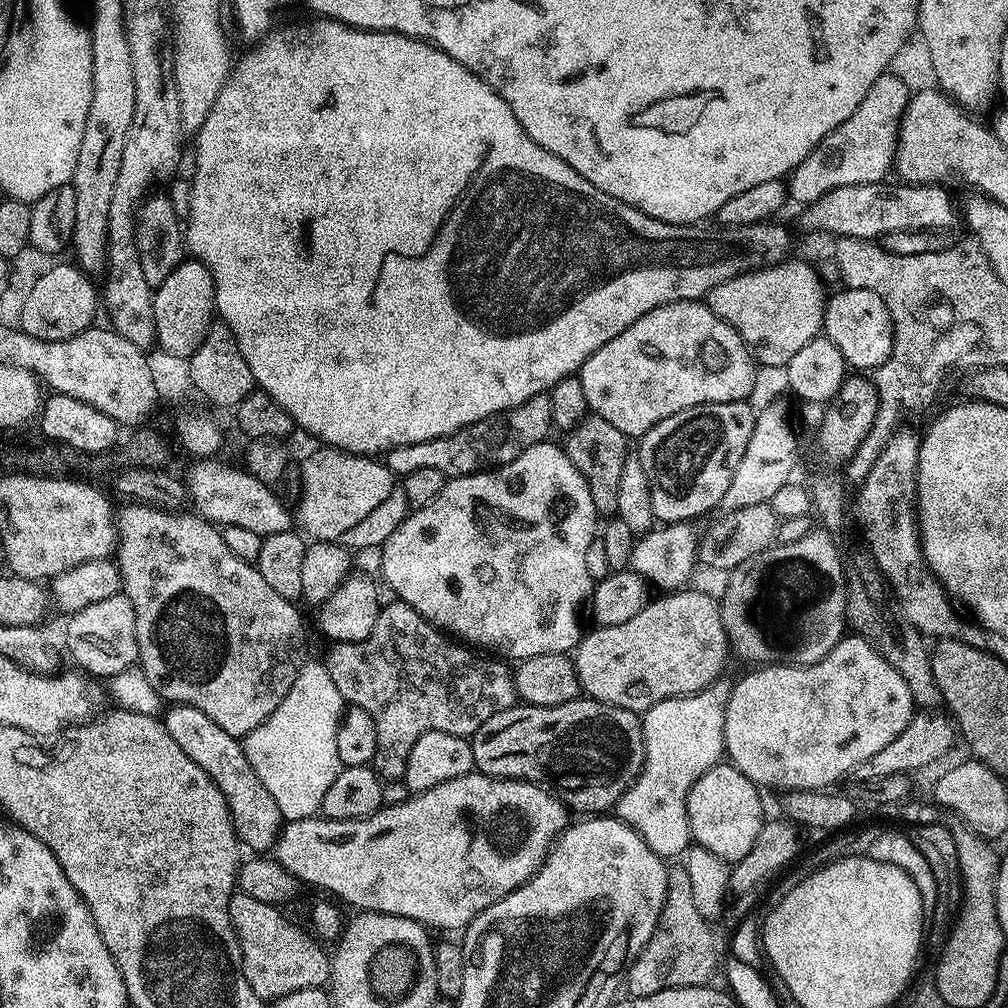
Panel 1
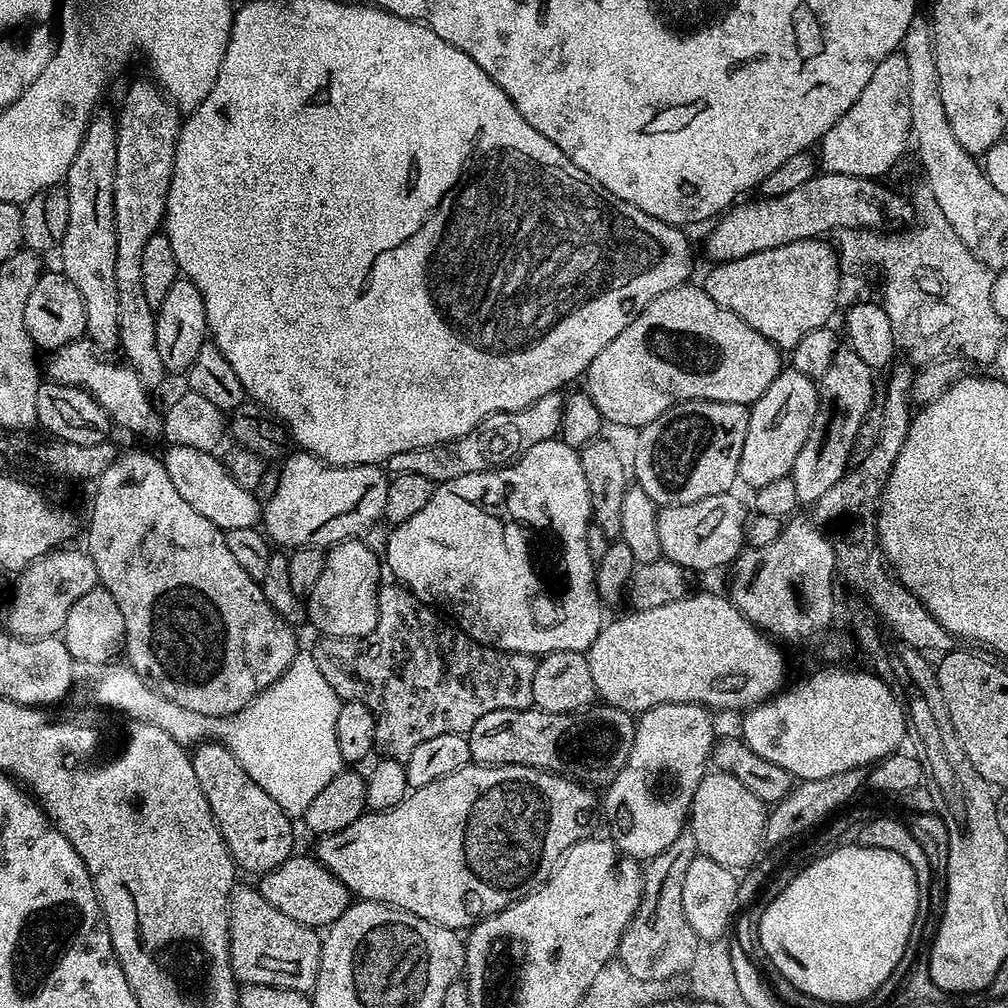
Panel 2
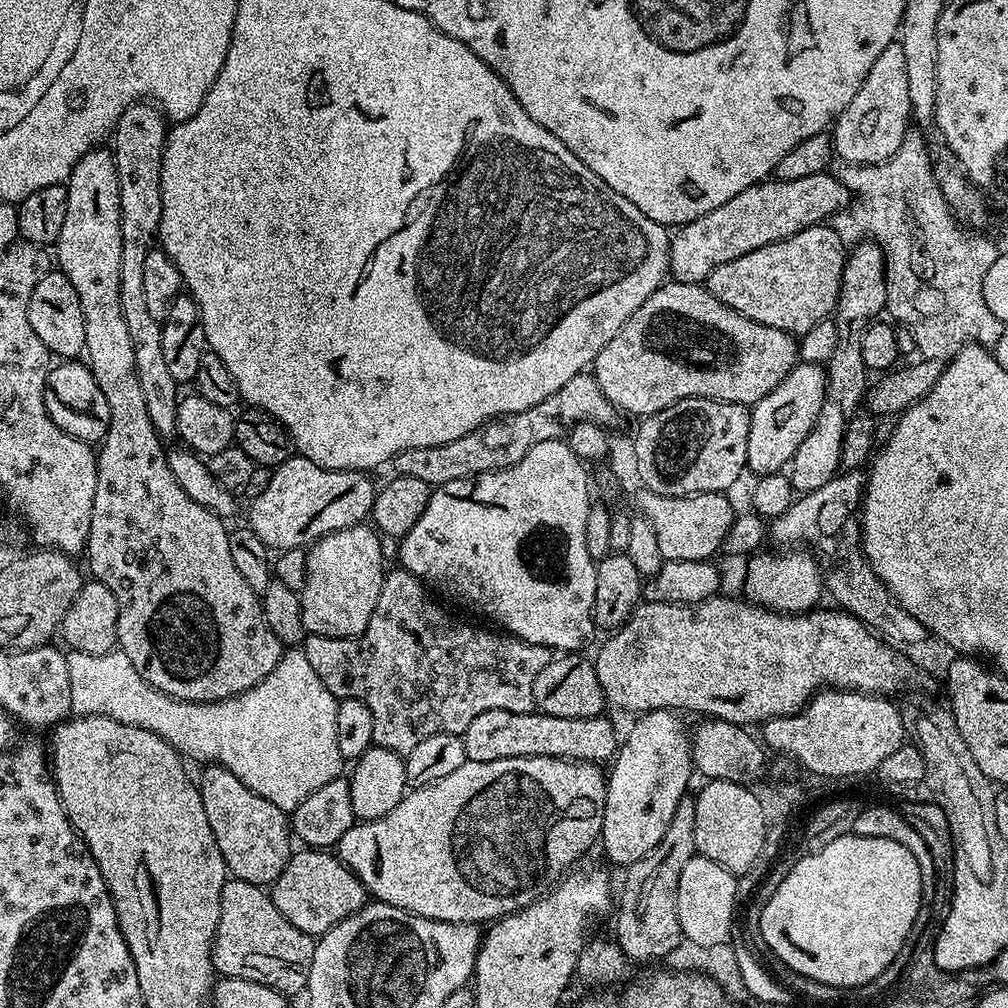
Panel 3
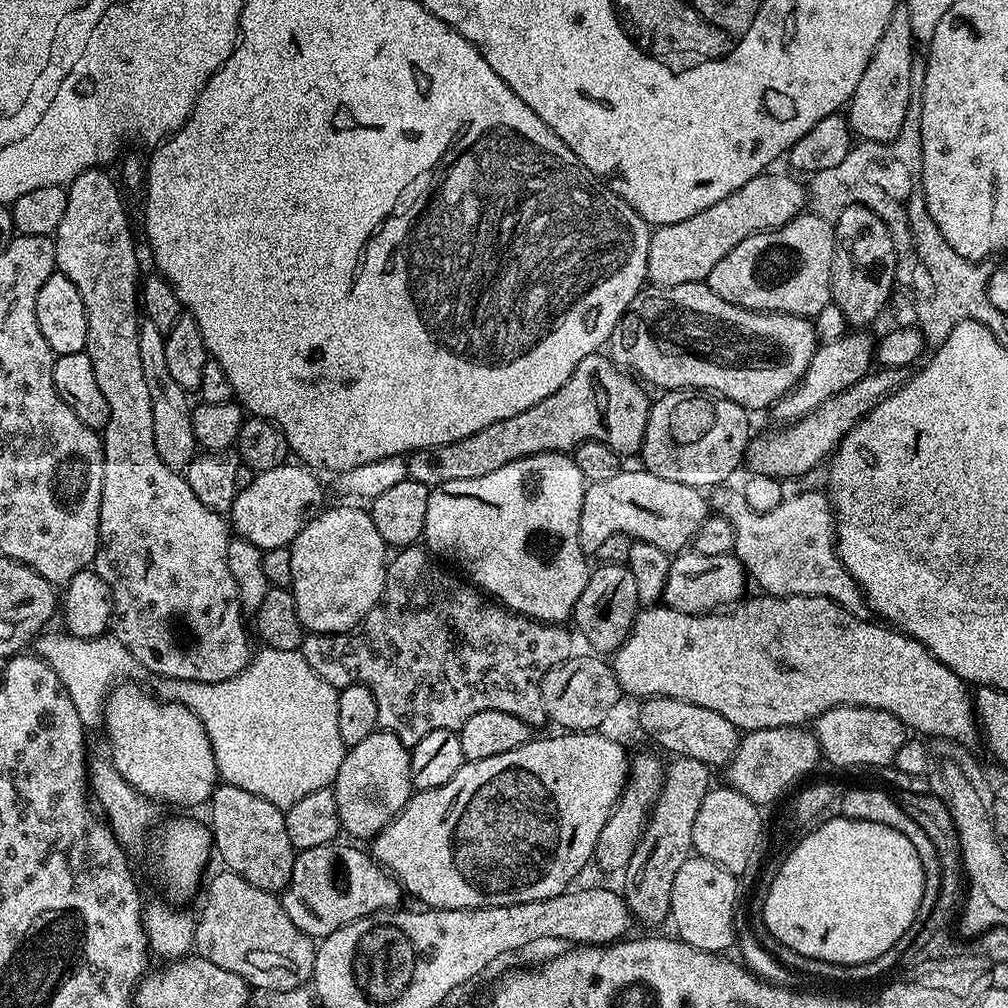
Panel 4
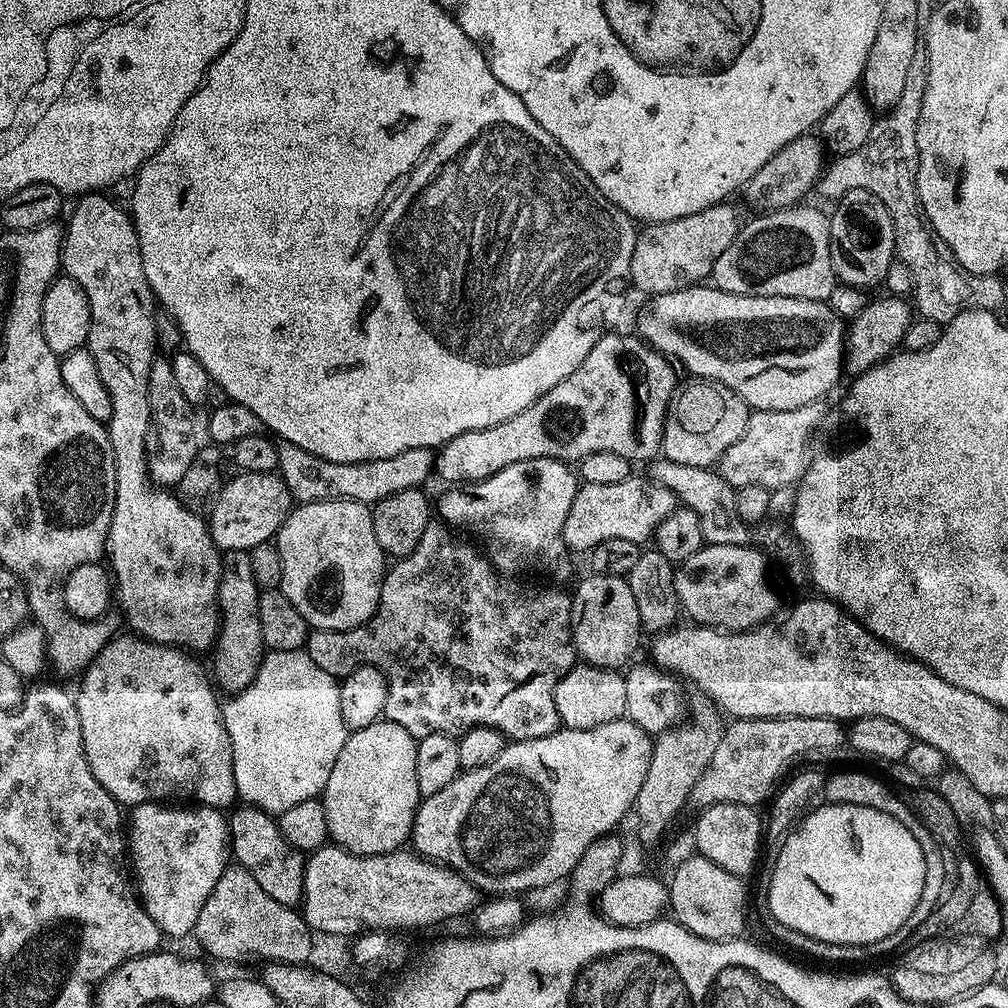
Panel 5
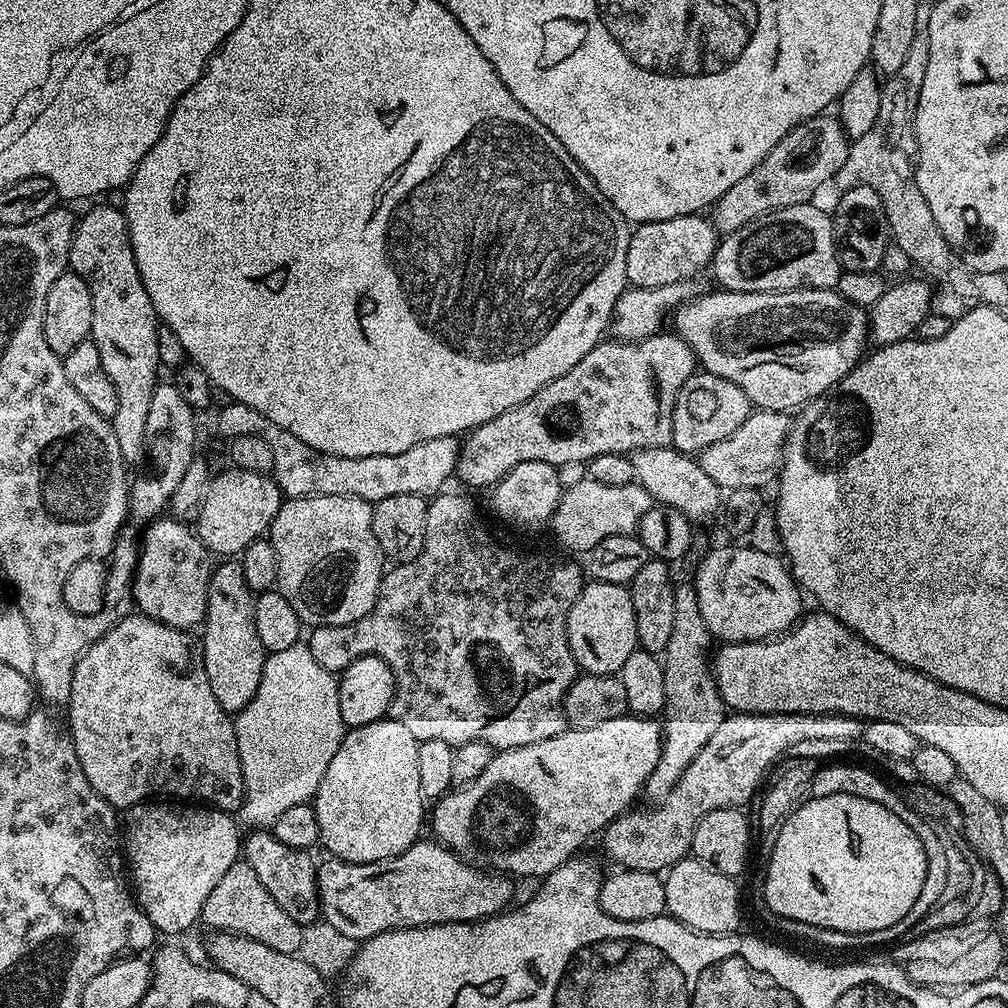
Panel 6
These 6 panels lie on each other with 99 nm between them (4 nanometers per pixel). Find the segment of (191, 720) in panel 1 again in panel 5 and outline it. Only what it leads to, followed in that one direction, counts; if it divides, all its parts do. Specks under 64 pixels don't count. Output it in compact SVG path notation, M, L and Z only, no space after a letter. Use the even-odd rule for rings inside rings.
M240 806L228 820L228 832L231 836L231 855L235 863L254 874L254 882L274 898L289 906L301 903L304 891L305 857L296 848L282 838L279 823L269 813L255 806Z

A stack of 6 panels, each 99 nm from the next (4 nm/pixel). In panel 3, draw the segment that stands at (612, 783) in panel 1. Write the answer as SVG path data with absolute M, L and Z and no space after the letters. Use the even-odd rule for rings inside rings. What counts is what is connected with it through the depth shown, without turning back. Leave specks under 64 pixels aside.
M486 710L486 714L478 714L478 718L470 722L468 729L462 733L462 739L468 759L474 762L494 762L523 756L557 756L563 760L608 762L618 751L618 736L616 740L616 728L606 717L601 714L590 718L554 718L539 710Z

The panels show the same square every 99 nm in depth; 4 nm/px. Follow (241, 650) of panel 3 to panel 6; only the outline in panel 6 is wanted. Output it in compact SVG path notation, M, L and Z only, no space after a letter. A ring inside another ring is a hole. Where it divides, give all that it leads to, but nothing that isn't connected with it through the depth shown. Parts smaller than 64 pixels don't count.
M100 204L89 210L85 216L79 217L76 233L70 246L68 268L86 282L90 290L90 306L92 307L92 335L94 346L98 346L98 354L102 358L102 367L110 374L110 382L114 382L114 390L118 390L118 411L110 418L114 438L118 438L118 450L122 450L122 458L132 462L146 452L144 435L146 434L146 414L150 414L150 398L154 394L158 377L162 372L158 362L158 317L150 302L150 294L146 294L146 286L142 286L142 278L138 274L138 262L134 258L134 250L128 233L128 223L119 207L111 208L108 204ZM156 518L142 535L139 545L140 560L137 562L136 576L132 584L135 607L143 615L152 620L162 622L170 628L192 630L192 627L203 625L204 616L208 612L208 580L214 571L213 565L208 565L210 553L195 531L187 523L181 523L173 518L160 520Z

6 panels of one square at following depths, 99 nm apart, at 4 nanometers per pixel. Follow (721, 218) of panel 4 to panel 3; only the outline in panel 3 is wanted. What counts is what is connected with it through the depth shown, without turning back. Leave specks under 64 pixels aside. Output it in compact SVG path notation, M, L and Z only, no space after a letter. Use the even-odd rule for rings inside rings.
M826 171L793 180L775 178L761 180L760 183L742 190L742 194L734 194L730 202L722 202L718 210L710 210L710 214L702 214L702 218L694 218L694 222L679 225L668 245L668 270L671 279L681 280L683 284L707 281L708 275L718 266L726 266L726 262L734 262L734 258L742 258L742 254L750 254L750 250L782 242L810 226L825 223L841 211L850 200L850 193L844 187L843 179L836 177L835 180L832 175L831 171Z

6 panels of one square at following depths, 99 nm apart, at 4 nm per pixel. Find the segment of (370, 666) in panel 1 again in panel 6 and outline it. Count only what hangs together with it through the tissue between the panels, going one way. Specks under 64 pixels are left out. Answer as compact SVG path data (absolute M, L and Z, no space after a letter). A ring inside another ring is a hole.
M441 491L431 497L426 514L426 542L422 542L422 554L405 564L395 565L391 570L385 571L380 581L380 593L370 610L358 622L346 626L326 626L321 624L313 627L312 632L307 633L306 643L310 654L314 654L318 666L322 666L333 674L344 671L347 664L354 662L363 656L377 656L382 658L390 666L390 670L396 675L396 693L392 699L390 709L391 719L402 722L410 734L414 734L416 740L437 740L451 744L453 749L461 748L463 744L472 741L472 734L484 724L488 716L494 716L508 708L512 704L512 684L538 684L538 678L552 678L552 682L558 686L558 690L568 688L576 681L578 669L576 659L568 645L566 634L566 622L570 606L578 598L578 594L586 583L586 573L579 563L572 560L555 560L552 556L535 556L532 552L515 552L504 544L499 544L488 533L488 528L482 521L476 520L476 508L468 496L459 496L456 492Z

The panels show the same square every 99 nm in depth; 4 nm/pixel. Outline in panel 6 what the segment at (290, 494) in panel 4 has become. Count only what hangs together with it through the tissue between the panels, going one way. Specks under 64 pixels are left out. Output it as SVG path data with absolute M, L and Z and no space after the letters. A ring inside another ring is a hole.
M232 466L229 472L218 471L211 477L194 531L209 553L232 558L246 550L250 542L261 539L271 529L282 503L282 493L272 476L254 474Z

